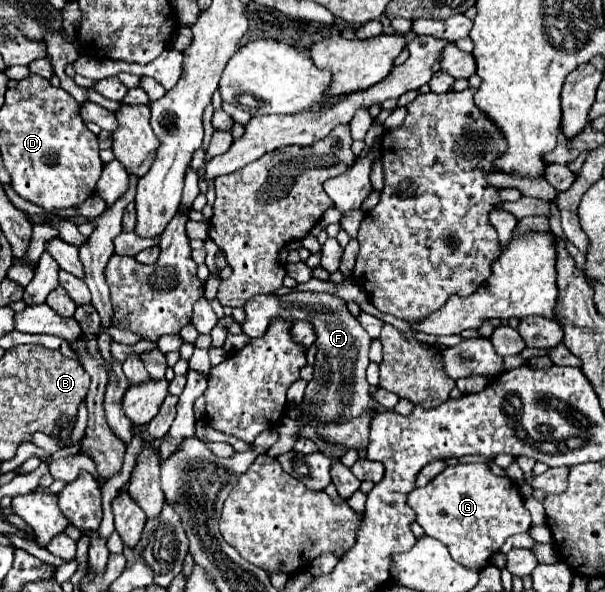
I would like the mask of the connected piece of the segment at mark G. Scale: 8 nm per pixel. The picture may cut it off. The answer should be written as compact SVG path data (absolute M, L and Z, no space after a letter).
M488 463L450 465L430 485L410 491L406 501L424 533L448 545L452 559L474 571L484 569L510 535L528 531L532 523L516 483L496 477Z

